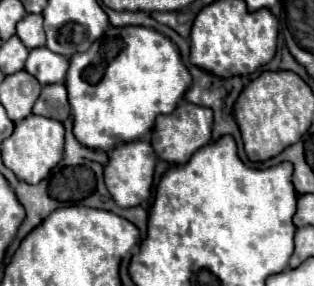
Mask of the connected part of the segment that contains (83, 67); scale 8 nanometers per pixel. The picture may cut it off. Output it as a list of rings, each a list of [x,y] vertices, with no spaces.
[[[110,27],[104,37],[92,45],[90,51],[76,53],[70,59],[66,91],[72,107],[74,137],[80,141],[80,145],[106,153],[122,143],[138,141],[154,129],[158,115],[168,115],[176,109],[178,101],[184,97],[190,85],[192,77],[180,59],[178,47],[168,37],[148,27]]]

